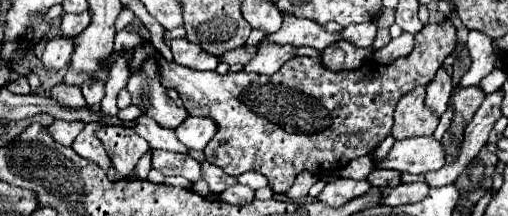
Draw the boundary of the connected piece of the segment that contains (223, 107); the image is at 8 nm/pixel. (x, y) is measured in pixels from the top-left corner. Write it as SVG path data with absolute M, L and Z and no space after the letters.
M451 21L447 23L435 23L425 25L415 35L415 49L411 55L401 57L389 65L381 65L377 61L369 61L361 69L355 71L329 71L321 59L313 57L297 57L289 59L281 71L273 75L257 75L257 73L225 73L219 75L217 71L195 71L189 67L181 67L173 61L165 61L161 55L157 55L155 47L149 43L143 43L141 47L135 47L129 71L137 73L141 71L141 65L147 57L153 57L159 65L161 85L175 89L189 111L189 115L199 117L211 117L217 121L217 135L209 141L209 147L205 149L205 157L209 163L221 167L227 175L239 177L247 171L257 171L269 179L269 187L277 193L287 191L295 177L303 171L321 175L331 171L343 169L351 159L369 155L379 143L391 135L393 127L393 111L397 105L397 99L405 95L405 91L411 91L417 85L427 85L437 69L443 65L445 57L455 51L457 45L457 31Z

